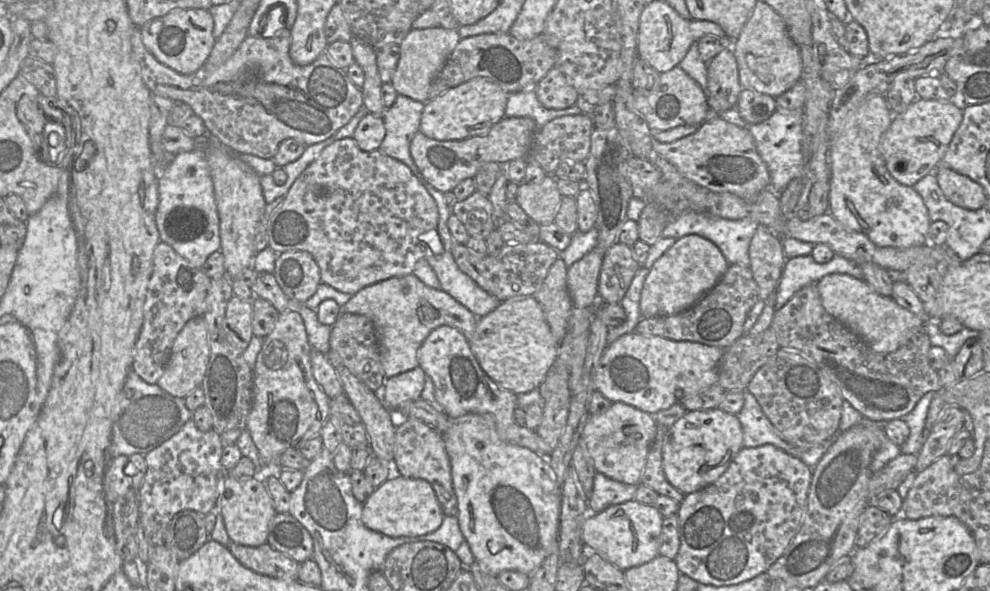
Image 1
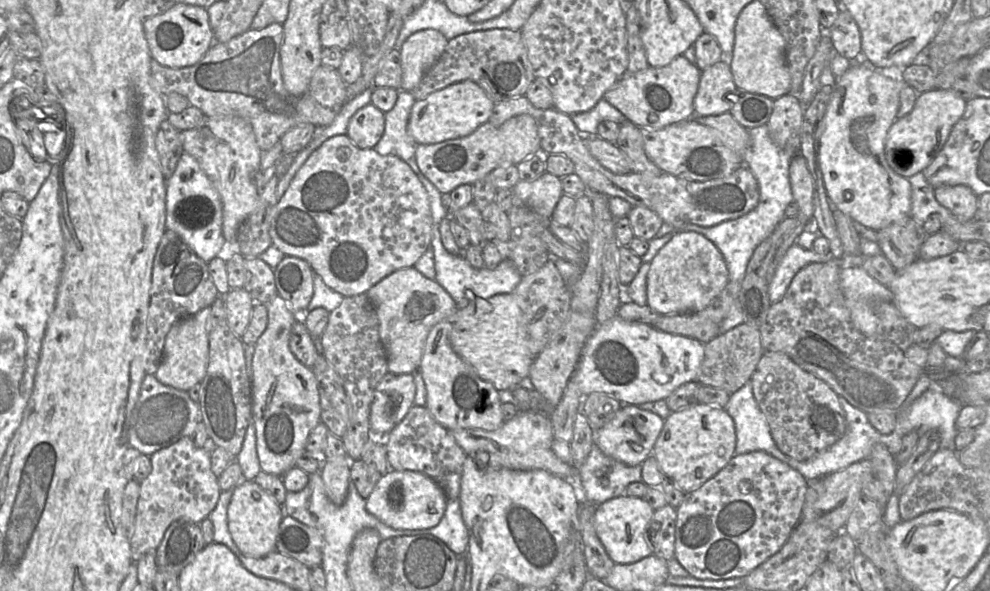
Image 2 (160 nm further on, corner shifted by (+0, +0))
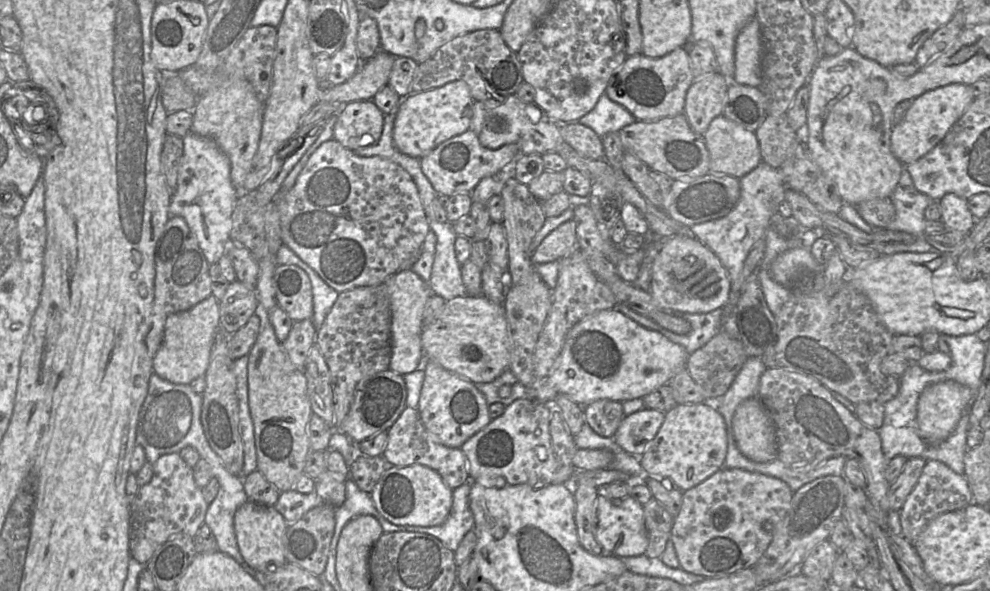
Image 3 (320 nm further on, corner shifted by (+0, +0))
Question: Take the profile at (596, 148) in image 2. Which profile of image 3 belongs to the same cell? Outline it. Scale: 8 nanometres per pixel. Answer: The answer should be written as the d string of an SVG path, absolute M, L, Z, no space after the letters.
M578 121L563 123L560 127L563 140L580 155L594 159L605 159L602 138L590 127Z

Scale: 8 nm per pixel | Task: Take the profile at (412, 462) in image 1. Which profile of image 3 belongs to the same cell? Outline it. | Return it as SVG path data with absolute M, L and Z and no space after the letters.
M406 407L396 422L387 430L387 444L383 458L389 465L396 467L406 467L413 464L427 466L439 473L443 482L452 490L471 481L466 456L461 448L447 447L434 441L415 408Z

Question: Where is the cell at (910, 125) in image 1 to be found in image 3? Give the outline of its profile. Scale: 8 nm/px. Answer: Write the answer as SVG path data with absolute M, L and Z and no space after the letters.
M952 83L930 91L912 100L903 120L894 125L891 133L891 151L903 164L911 164L930 152L964 114L974 97L969 85Z

